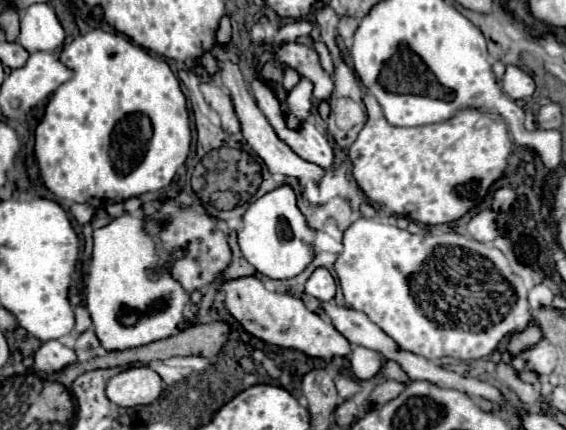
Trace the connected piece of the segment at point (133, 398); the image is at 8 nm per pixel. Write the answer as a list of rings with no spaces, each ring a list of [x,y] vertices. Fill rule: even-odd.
[[[131,367],[107,383],[107,399],[119,407],[153,403],[161,395],[161,377],[151,367]]]

